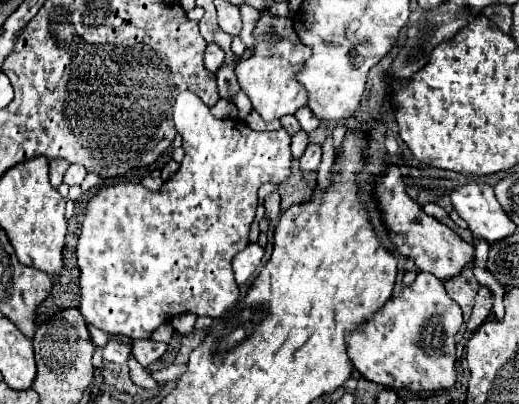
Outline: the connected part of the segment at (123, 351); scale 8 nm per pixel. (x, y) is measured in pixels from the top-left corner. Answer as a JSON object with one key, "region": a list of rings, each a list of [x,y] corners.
{"region":[[[111,338],[111,340],[107,342],[105,350],[103,350],[103,358],[105,358],[107,362],[119,362],[119,364],[121,364],[121,362],[127,362],[129,354],[131,354],[131,344],[121,342],[121,340],[117,340],[117,338]]]}

